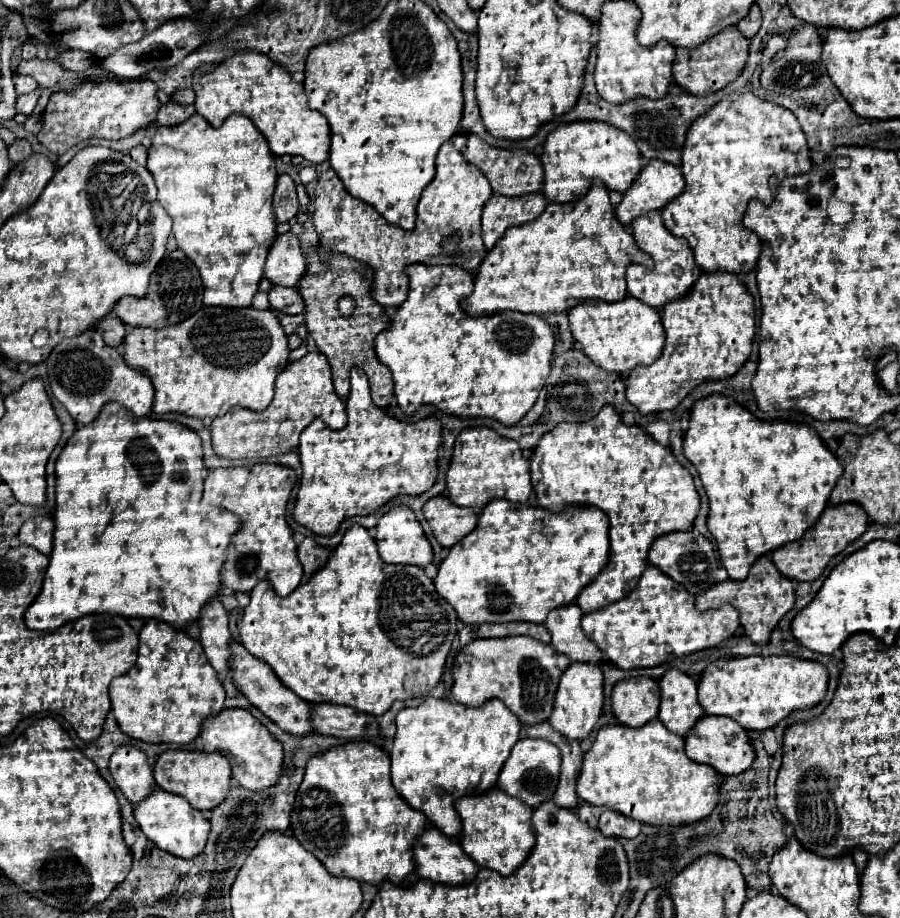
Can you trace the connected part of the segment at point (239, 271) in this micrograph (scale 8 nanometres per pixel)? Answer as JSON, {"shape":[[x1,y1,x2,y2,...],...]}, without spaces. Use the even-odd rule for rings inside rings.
{"shape":[[195,113,193,117,189,117,185,123,177,125,177,127,157,127,155,137,153,137,153,145,149,149,147,169,155,177,155,183,157,183,157,189,159,189,159,201,161,201,163,209,173,219,173,235,177,239,177,247,197,265,197,269,201,273,203,287,205,287,203,303,205,305,219,305,219,307,237,307,237,309,239,307,249,307,253,303,255,293,259,291,259,283,263,279,263,267,265,267,265,261,267,261,267,253,269,253,269,249,271,249,271,245,277,237,277,221,275,221,275,213,273,213,273,191,275,191,279,173,275,169,275,159,273,159,273,153,271,153,269,145,265,143,265,137,259,133,259,129,255,129,255,125,247,117,243,117,239,113,229,117,225,121,225,125,221,125,221,129,209,127,207,121,201,115]]}

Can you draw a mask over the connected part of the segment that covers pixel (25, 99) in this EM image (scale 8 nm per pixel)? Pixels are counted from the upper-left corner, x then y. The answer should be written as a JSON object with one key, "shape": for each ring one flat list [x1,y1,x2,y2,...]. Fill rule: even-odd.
{"shape":[[35,89,29,95,19,95,19,99,17,99,17,111,25,113,25,115,31,115,31,111,35,109,35,105,39,101,39,95,41,95,41,89]]}

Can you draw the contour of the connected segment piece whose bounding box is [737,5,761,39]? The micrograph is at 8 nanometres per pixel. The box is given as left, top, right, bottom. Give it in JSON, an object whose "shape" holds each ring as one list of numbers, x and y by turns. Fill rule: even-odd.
{"shape":[[753,5,753,9,749,11,749,15,747,15,741,23,737,23,737,29,741,29,741,33,743,33,747,39,751,39,751,37,757,35,759,27,761,27,761,11,759,11,757,5]]}

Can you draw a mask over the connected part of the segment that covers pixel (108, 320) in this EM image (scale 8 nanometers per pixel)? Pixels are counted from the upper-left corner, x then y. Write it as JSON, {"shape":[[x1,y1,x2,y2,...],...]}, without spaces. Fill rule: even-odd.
{"shape":[[109,315,101,323,97,323,97,331,103,335,107,345,119,347,123,343,123,337,125,337,125,323,119,317]]}

